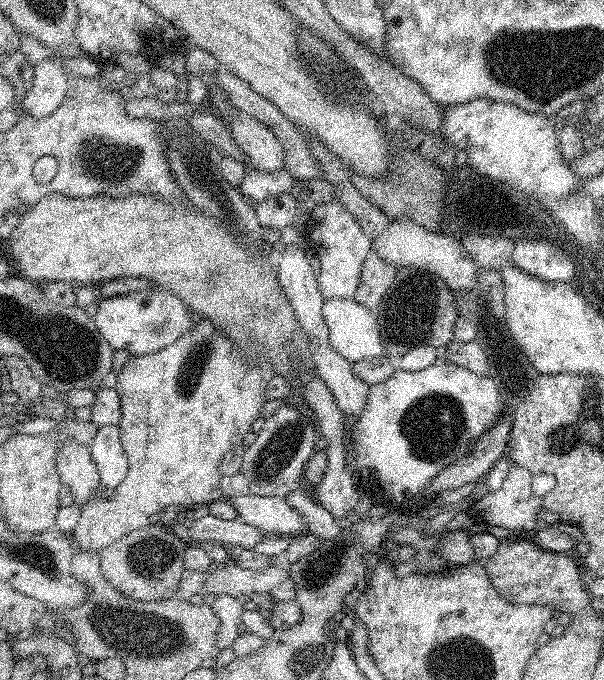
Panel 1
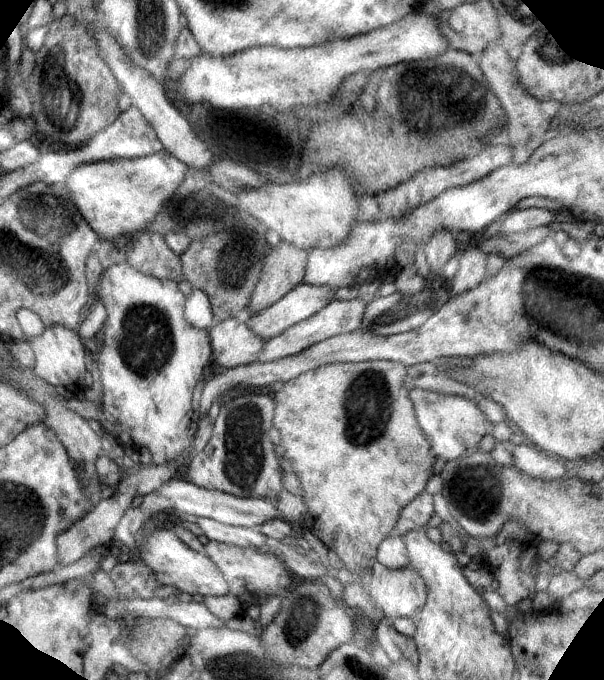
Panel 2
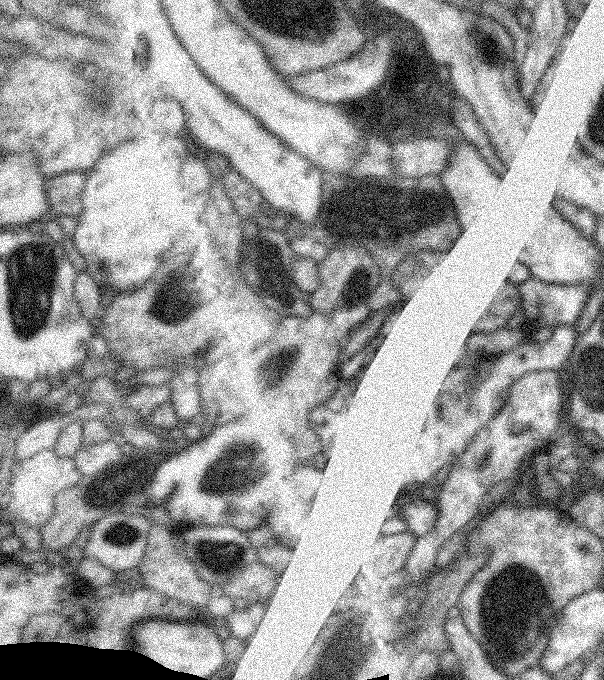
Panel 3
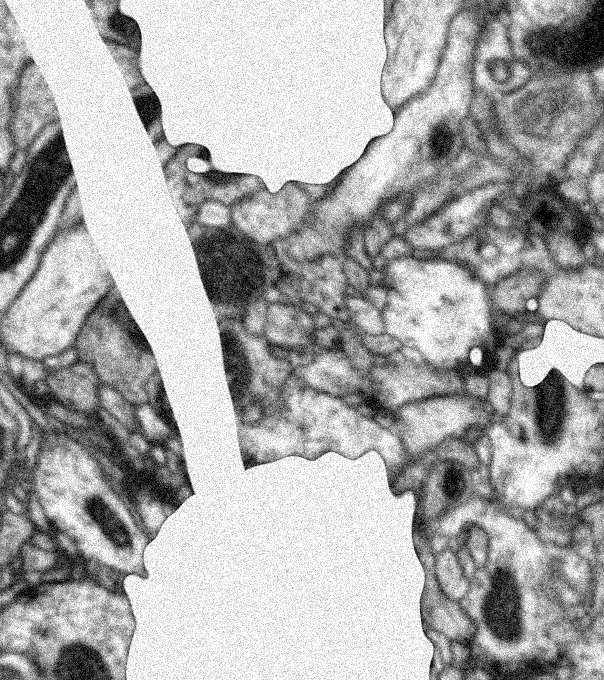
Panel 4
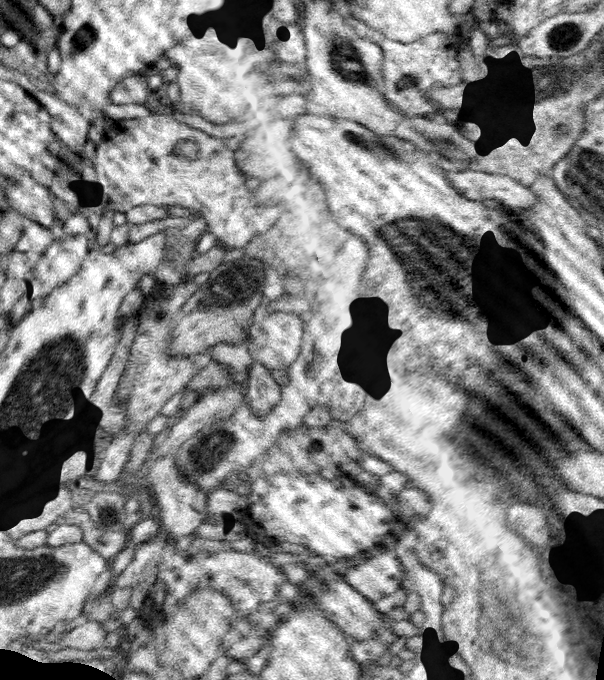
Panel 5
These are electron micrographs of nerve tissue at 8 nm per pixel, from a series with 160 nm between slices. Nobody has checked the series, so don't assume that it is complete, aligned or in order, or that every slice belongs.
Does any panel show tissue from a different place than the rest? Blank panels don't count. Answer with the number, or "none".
none

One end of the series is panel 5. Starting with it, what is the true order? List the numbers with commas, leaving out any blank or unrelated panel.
5, 4, 3, 2, 1

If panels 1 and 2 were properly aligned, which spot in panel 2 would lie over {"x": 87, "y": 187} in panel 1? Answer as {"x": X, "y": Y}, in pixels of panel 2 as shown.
{"x": 564, "y": 332}

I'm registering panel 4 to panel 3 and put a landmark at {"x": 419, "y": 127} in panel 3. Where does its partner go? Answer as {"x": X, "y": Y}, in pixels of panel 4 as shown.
{"x": 192, "y": 179}

